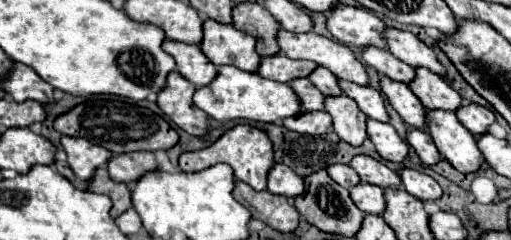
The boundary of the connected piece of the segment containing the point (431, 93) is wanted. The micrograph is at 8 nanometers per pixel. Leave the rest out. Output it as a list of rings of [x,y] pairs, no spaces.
[[[416,69],[416,79],[410,83],[410,89],[426,109],[458,111],[458,107],[462,107],[462,97],[428,69]]]

